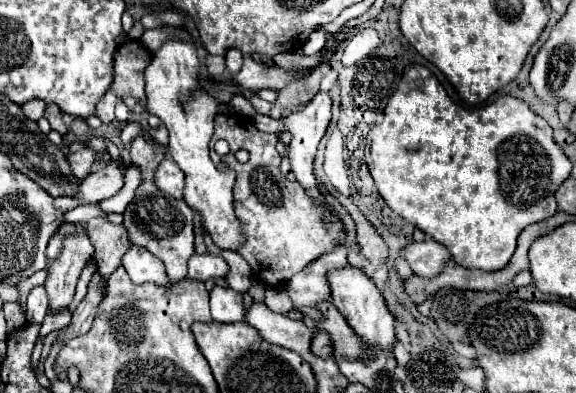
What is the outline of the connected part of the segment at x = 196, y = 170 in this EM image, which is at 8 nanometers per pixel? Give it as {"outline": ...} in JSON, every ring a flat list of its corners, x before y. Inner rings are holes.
{"outline":[[170,38,158,50,152,52,150,64,144,70,146,80,146,106,148,114,158,116,168,132,168,154,186,174,186,188,184,188,184,202,200,214,204,222,204,230,212,238,214,246,220,250,238,252,240,246,246,242,246,234,242,230,240,220,234,214,234,170,218,170,210,160,208,142,214,134,214,116,218,114,218,102,204,90,196,90,200,84,198,80,198,56,196,46,186,40]]}

